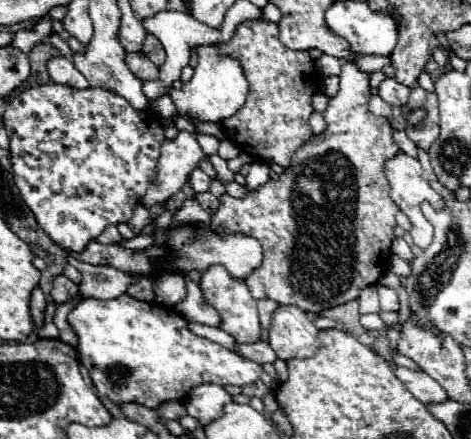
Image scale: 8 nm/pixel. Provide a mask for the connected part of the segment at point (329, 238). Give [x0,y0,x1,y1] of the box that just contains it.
[212,61,400,313]

